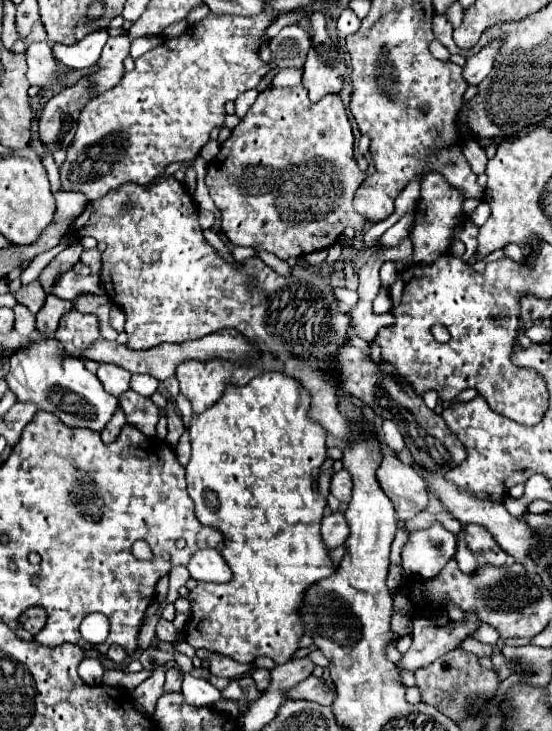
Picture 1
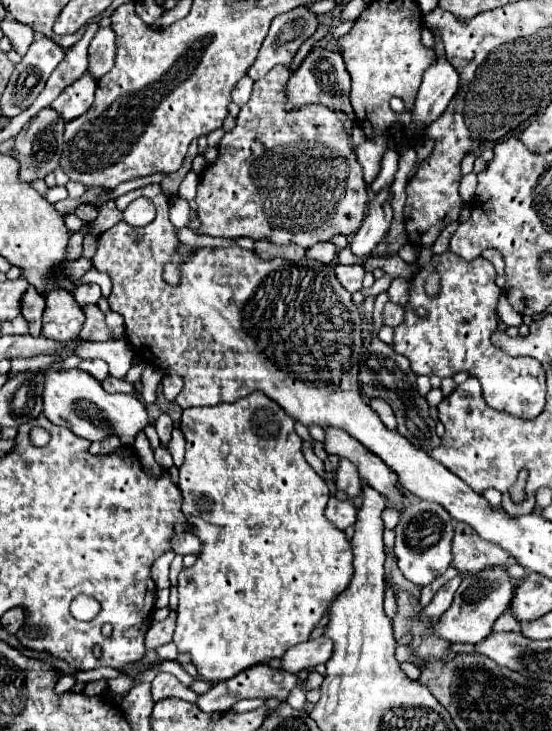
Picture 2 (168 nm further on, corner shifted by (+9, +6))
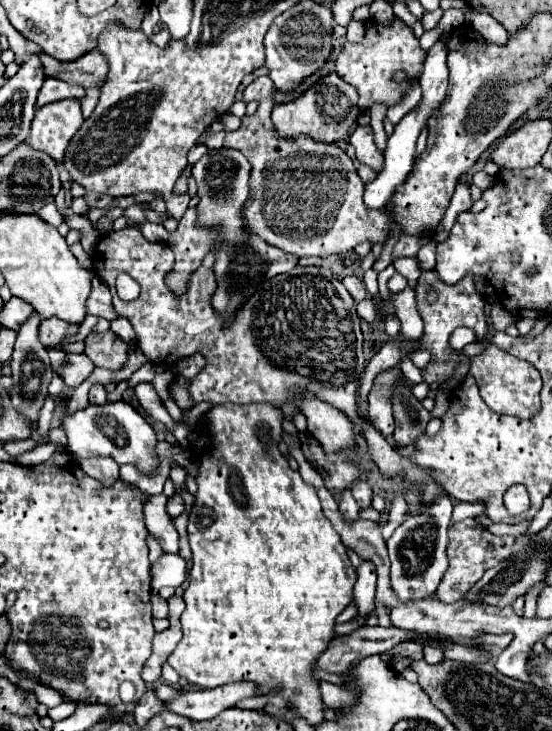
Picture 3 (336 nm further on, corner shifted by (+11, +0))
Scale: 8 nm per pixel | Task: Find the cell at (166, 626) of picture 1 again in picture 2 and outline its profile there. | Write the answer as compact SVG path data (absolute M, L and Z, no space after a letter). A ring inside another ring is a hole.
M170 613L168 619L164 619L164 621L152 621L146 631L146 647L156 649L158 645L170 643L174 625L176 625L176 613Z

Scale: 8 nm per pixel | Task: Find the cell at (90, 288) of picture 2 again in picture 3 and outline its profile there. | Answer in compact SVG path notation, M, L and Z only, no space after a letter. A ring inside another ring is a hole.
M94 277L94 281L92 281L92 293L90 293L90 297L88 297L86 307L88 307L88 315L104 317L104 319L108 319L108 321L114 321L114 319L120 317L120 315L114 311L114 307L112 307L108 285L106 285L102 279L98 279L98 277Z

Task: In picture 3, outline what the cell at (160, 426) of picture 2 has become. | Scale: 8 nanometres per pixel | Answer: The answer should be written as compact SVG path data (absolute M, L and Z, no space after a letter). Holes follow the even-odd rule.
M174 467L174 469L172 469L172 473L170 473L170 479L172 479L172 483L174 483L176 493L186 491L186 473L184 473L184 469Z

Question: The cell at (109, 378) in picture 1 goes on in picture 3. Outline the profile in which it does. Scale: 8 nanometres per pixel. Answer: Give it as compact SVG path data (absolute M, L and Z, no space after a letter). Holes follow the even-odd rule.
M66 355L66 363L60 369L52 369L56 375L60 375L64 379L64 383L68 387L78 387L84 379L90 377L90 373L94 371L94 363L86 357L86 355Z

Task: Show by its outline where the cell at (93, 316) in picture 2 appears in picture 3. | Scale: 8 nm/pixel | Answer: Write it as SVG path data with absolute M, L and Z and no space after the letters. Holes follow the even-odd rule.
M112 331L106 333L90 333L86 337L86 355L96 367L104 367L110 371L118 371L128 361L128 343L124 343Z

